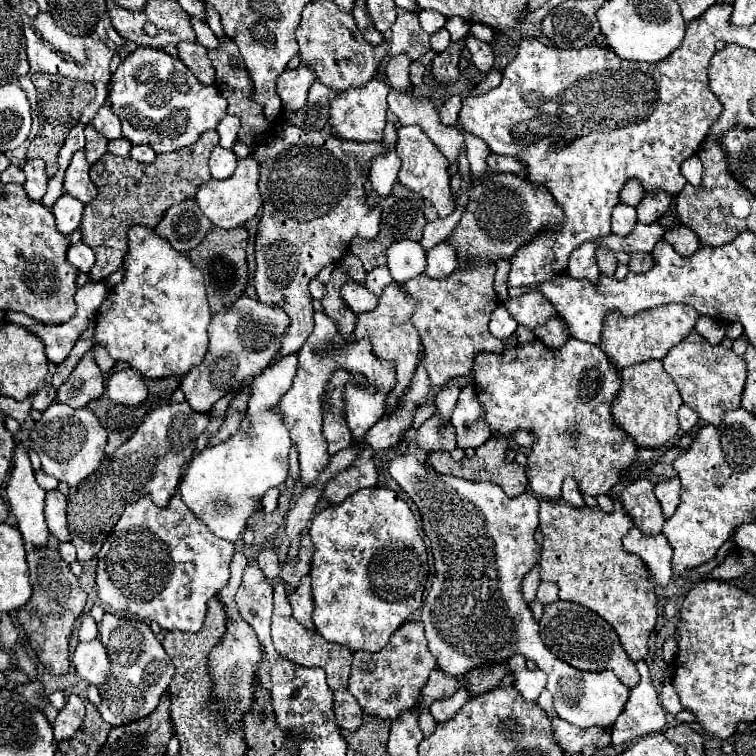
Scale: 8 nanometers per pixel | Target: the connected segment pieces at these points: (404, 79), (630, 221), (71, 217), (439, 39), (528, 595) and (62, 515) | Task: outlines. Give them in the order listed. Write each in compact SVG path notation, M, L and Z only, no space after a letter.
M400 54L396 58L390 58L386 64L386 76L390 80L390 86L394 90L402 90L408 92L412 88L410 76L408 76L408 66L410 66L410 58L406 54Z
M618 204L612 212L612 232L618 236L626 236L636 224L636 208Z
M64 194L56 200L56 204L52 206L52 214L54 214L58 230L62 234L72 234L74 230L78 230L80 218L82 218L82 208L84 208L84 204L70 194Z
M440 28L438 32L434 32L434 34L430 36L430 46L432 46L434 52L442 52L442 50L446 50L448 44L450 44L450 34L448 34L446 28Z
M536 564L522 580L522 592L524 592L524 600L530 604L536 598L536 590L540 586L540 564Z
M58 488L46 492L44 514L46 514L48 530L50 530L60 542L68 542L68 540L70 540L70 532L68 532L68 528L66 528L66 496L64 496Z

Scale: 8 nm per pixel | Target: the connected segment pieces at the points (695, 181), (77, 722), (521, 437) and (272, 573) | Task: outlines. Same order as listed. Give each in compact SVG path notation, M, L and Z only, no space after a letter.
M692 156L690 160L684 160L680 170L682 170L684 178L686 178L692 186L700 186L700 180L702 180L702 162L700 162L698 156Z
M70 696L56 716L54 740L60 742L64 738L70 738L82 726L82 720L84 720L84 702L78 696Z
M514 430L510 438L512 438L512 442L514 442L516 446L524 446L524 448L530 448L530 446L534 444L534 436L532 436L530 432L526 432L526 430Z
M262 548L256 560L258 560L258 566L262 568L262 572L268 580L280 578L280 562L278 562L278 556L272 548Z

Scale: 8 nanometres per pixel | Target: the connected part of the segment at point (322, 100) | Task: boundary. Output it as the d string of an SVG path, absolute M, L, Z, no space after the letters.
M314 82L308 92L308 102L304 110L288 112L288 122L294 126L300 126L302 130L324 130L328 124L328 112L330 112L330 100L336 98L336 90Z

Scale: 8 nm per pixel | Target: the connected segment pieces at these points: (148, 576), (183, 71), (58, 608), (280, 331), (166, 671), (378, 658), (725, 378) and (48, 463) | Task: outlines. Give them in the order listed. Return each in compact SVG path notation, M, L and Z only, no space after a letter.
M176 492L164 508L156 506L150 496L142 496L138 502L128 504L120 520L108 534L96 568L98 596L114 612L130 612L146 622L156 622L162 630L198 632L206 616L206 602L228 584L230 560L234 544L216 538L204 522L182 502Z
M135 50L124 58L108 82L108 98L114 114L122 122L124 138L128 138L132 144L148 144L156 154L174 152L194 144L202 132L216 128L226 116L226 98L216 90L216 86L200 84L178 58L164 54L163 50Z
M50 536L46 548L28 550L26 560L30 566L32 598L18 610L18 622L24 628L32 650L36 652L38 660L46 666L46 670L54 676L62 676L68 672L68 642L76 620L84 612L86 592L82 590L78 578L72 574L70 566L60 558L56 546L58 540Z
M240 296L226 312L212 314L208 324L210 348L200 366L188 372L180 384L188 404L196 412L210 412L210 408L228 392L240 388L246 380L256 378L280 352L282 336L290 326L288 314L276 304Z
M106 612L100 622L100 642L108 650L110 670L106 684L100 686L102 706L98 712L112 726L124 726L144 718L158 706L160 696L166 692L174 674L174 664L146 622L134 622Z
M406 622L392 634L390 642L380 652L356 652L352 660L352 672L348 680L350 694L358 700L364 712L394 720L402 710L410 710L416 704L416 696L428 674L436 668L436 658L428 650L422 622Z
M692 330L680 344L676 344L662 360L664 370L680 388L682 402L698 412L698 416L712 424L720 426L722 416L728 410L740 408L742 392L746 386L748 366L742 356L736 356L732 348L724 348L722 344L706 342L696 330Z
M54 402L48 406L48 410L44 410L40 420L34 422L34 428L30 430L30 440L32 448L42 460L42 470L72 488L100 468L106 448L106 430L88 408L72 410L66 404Z

